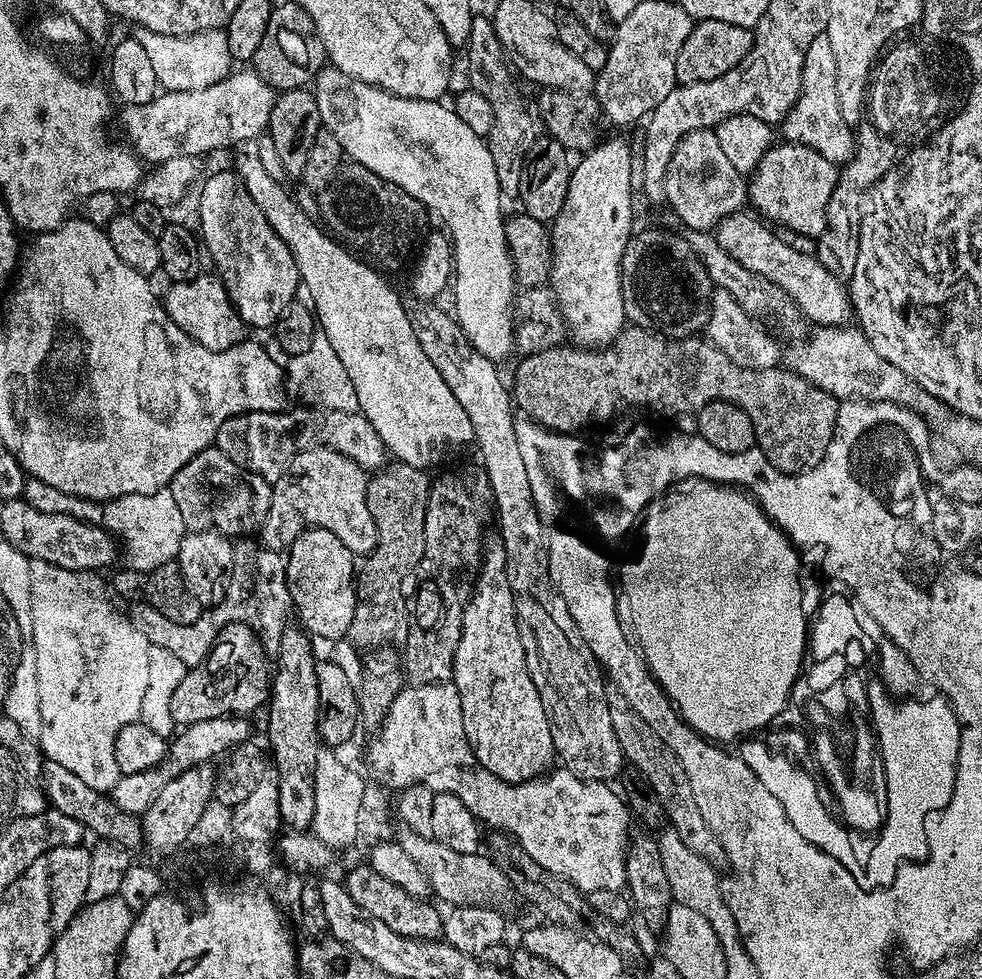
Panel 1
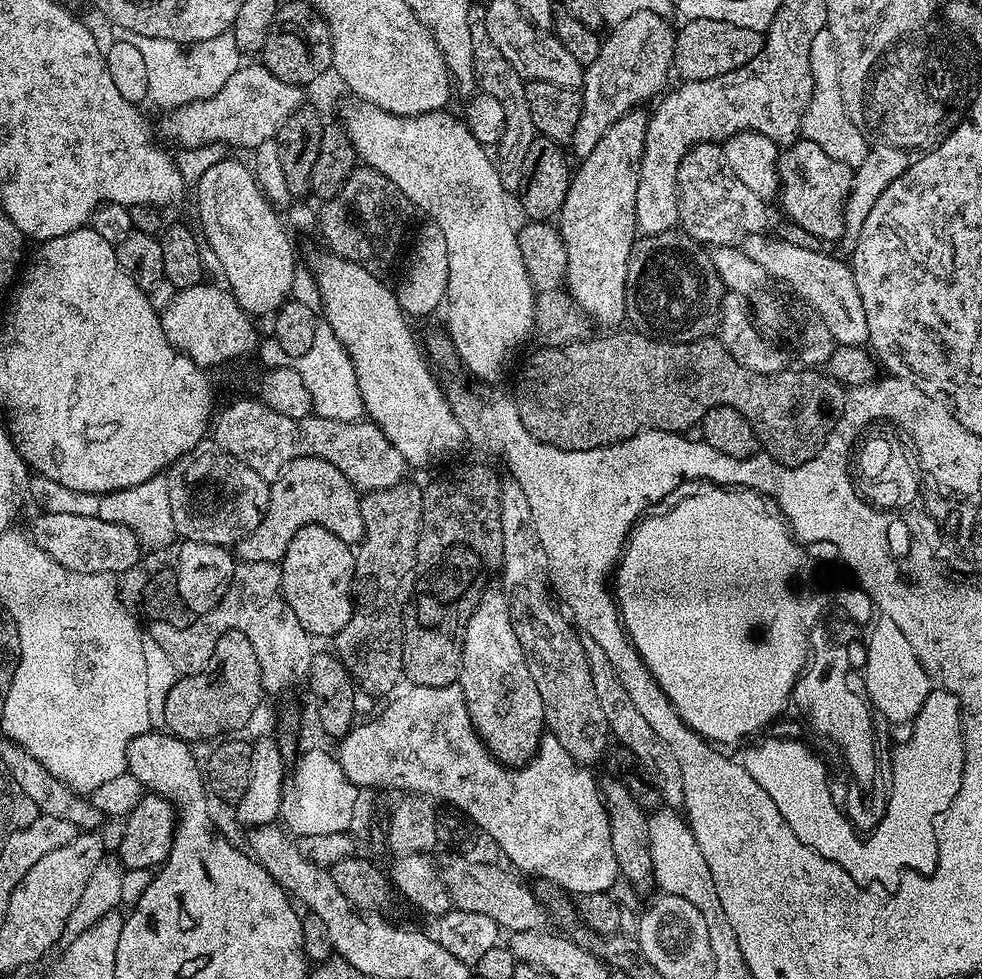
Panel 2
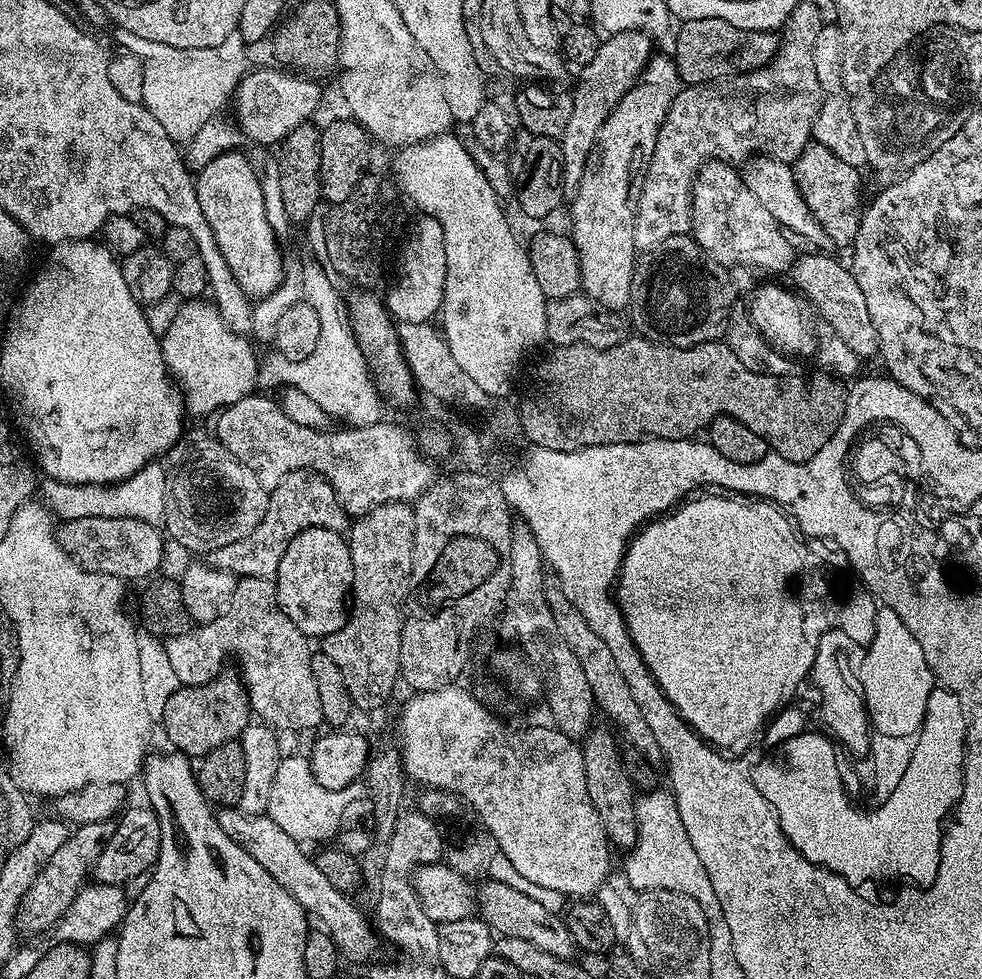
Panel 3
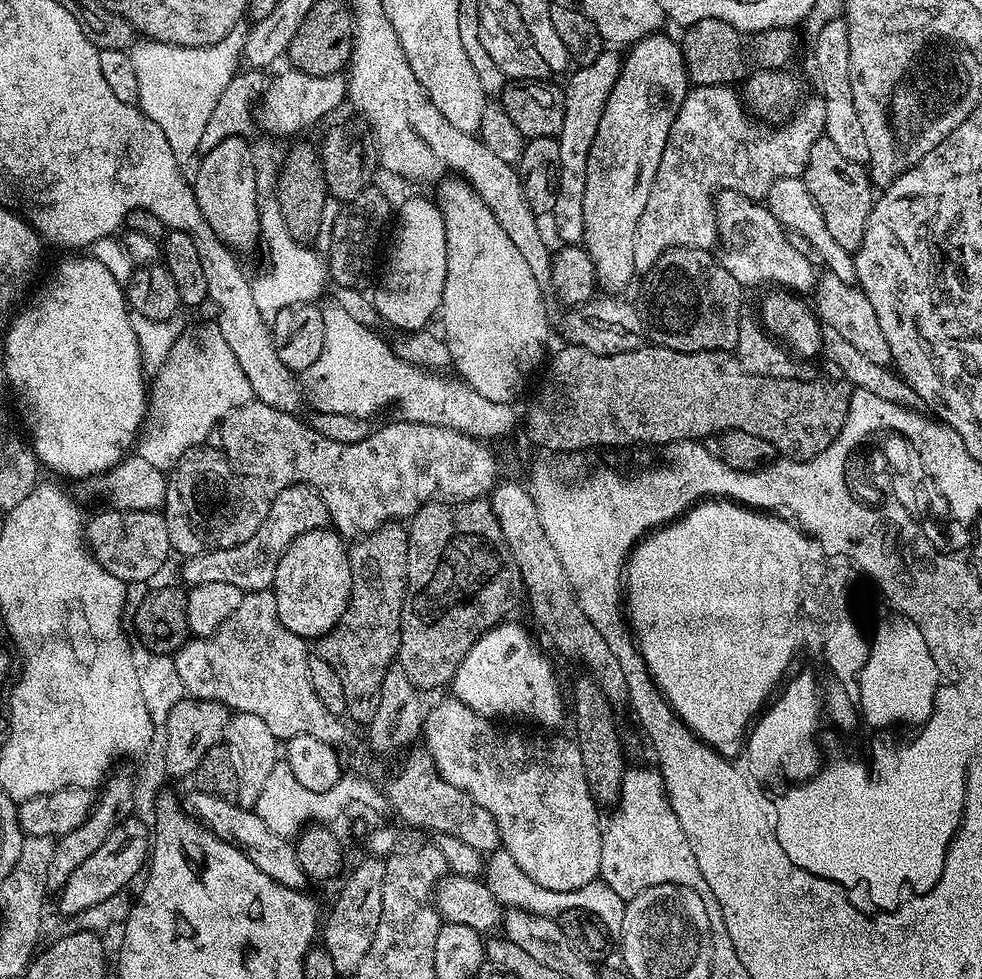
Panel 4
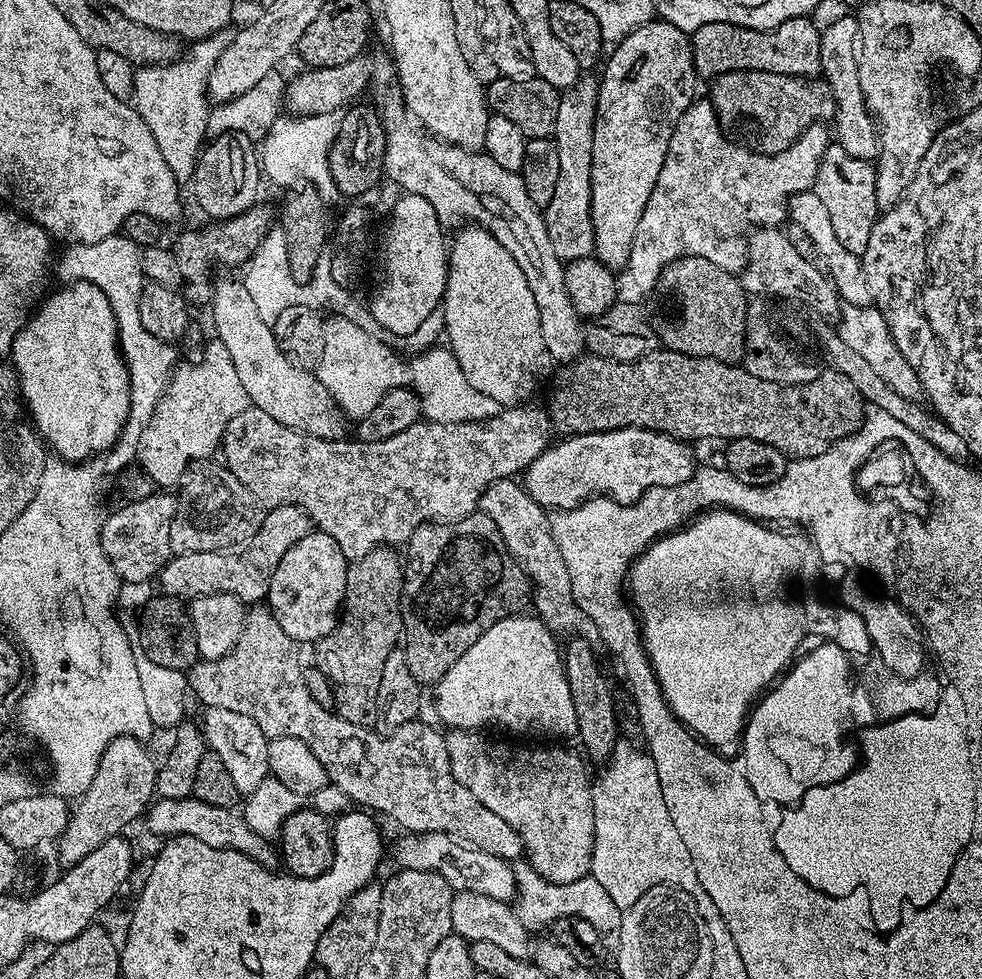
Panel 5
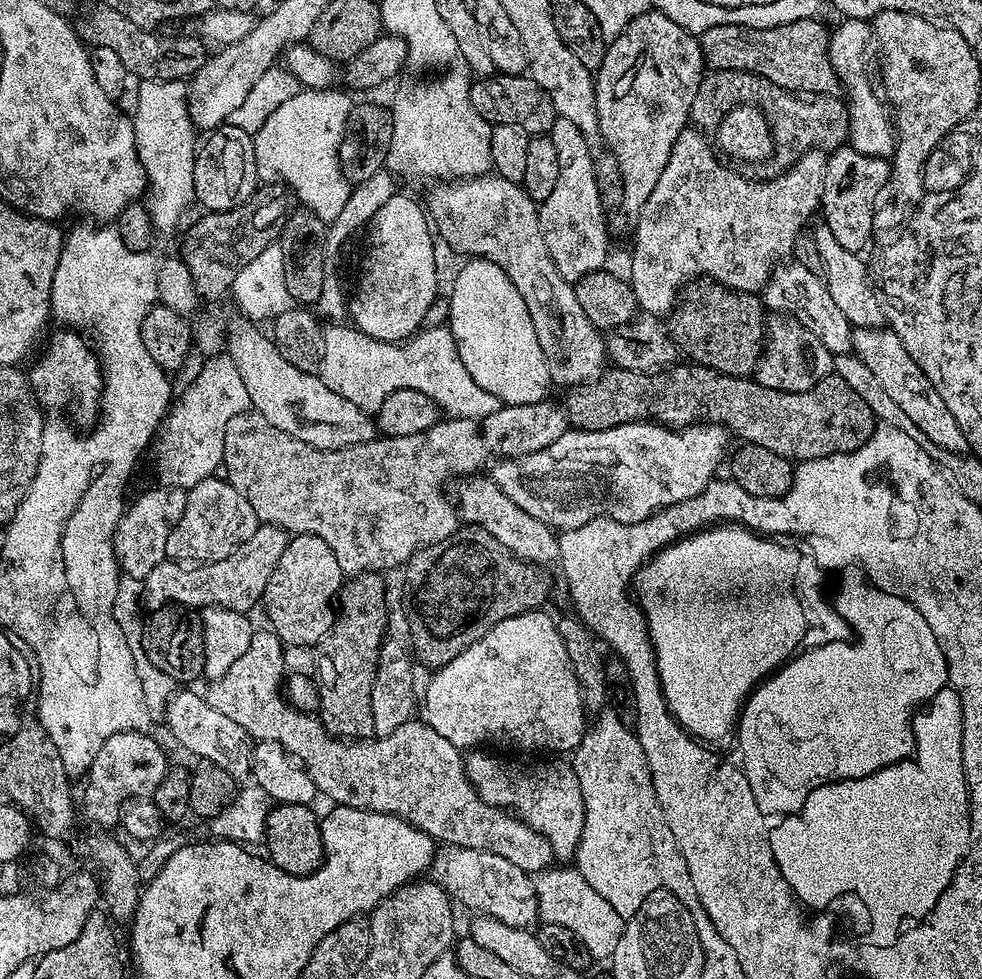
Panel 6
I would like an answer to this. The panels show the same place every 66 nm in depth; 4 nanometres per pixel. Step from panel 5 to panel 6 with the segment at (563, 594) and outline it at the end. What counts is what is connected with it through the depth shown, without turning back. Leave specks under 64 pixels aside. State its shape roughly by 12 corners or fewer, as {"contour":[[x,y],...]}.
{"contour":[[473,474],[455,499],[485,528],[527,564],[555,565],[560,537],[495,480]]}

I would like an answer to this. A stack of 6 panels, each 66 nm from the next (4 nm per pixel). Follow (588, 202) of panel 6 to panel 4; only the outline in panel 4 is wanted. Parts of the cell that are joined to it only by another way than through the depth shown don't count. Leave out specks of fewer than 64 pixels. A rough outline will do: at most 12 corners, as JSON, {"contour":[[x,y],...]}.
{"contour":[[600,52],[563,85],[561,245],[584,239],[586,158],[622,56]]}

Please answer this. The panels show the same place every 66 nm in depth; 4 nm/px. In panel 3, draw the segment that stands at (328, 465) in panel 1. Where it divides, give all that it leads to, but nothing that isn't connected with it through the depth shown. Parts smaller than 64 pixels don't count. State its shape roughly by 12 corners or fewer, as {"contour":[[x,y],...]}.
{"contour":[[292,472],[264,521],[211,553],[237,578],[272,578],[302,530],[343,533],[350,517],[330,480]]}

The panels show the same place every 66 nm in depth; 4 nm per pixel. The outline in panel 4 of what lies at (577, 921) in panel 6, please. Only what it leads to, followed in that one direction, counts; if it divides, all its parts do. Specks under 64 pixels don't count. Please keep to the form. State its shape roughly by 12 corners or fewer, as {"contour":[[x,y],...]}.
{"contour":[[503,848],[484,881],[496,900],[555,920],[582,909],[609,933],[626,902],[602,879],[578,890],[534,882]]}

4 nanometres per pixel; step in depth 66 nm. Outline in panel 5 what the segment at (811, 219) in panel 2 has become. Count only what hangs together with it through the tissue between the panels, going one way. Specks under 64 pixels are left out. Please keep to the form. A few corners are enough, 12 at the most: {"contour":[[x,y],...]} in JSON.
{"contour":[[829,143],[814,191],[838,242],[863,257],[878,215],[875,167]]}

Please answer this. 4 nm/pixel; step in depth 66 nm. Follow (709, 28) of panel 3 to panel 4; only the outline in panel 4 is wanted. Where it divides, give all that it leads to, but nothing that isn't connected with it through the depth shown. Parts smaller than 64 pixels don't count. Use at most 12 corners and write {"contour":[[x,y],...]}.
{"contour":[[718,18],[683,29],[693,85],[789,67],[796,32]]}

